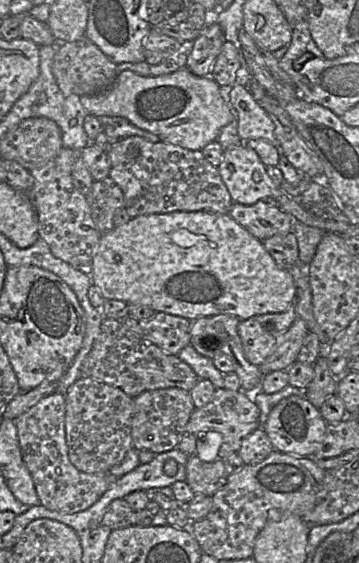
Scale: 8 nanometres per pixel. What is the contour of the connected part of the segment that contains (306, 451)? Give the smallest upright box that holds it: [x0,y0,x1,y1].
[263,395,327,457]

